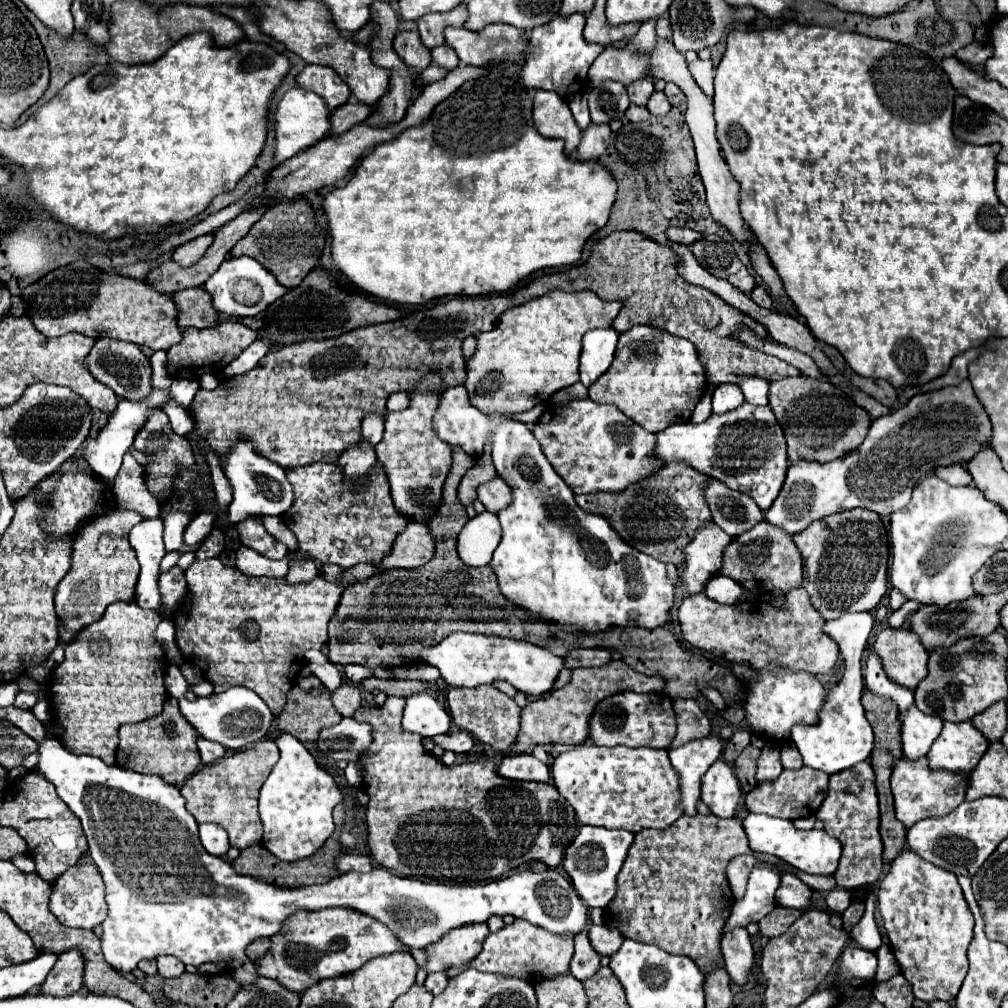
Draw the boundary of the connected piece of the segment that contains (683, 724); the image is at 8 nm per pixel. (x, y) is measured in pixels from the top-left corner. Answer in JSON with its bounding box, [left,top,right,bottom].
[672,700,710,748]

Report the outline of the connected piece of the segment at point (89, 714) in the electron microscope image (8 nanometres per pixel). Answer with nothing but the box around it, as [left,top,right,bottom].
[50,602,168,764]

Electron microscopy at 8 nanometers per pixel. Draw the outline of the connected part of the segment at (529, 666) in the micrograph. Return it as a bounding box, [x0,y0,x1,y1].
[420,632,564,696]

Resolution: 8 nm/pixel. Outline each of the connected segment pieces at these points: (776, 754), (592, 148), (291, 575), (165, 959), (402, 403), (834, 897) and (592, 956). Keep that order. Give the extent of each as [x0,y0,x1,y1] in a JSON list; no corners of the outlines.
[[756,744,782,782],[578,124,610,160],[288,562,318,584],[158,956,184,978],[386,392,409,412],[826,888,852,914],[570,932,600,982]]

